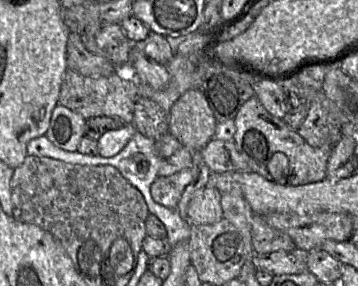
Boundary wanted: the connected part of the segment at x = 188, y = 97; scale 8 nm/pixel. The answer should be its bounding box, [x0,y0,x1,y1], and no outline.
[168,89,216,151]

